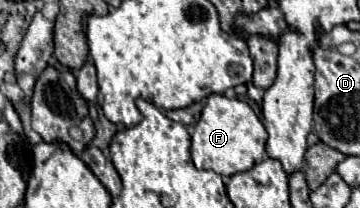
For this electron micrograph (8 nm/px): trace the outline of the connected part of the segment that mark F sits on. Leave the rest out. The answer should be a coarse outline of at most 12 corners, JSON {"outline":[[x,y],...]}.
{"outline":[[211,94],[191,158],[221,176],[263,160],[267,132],[249,104]]}

